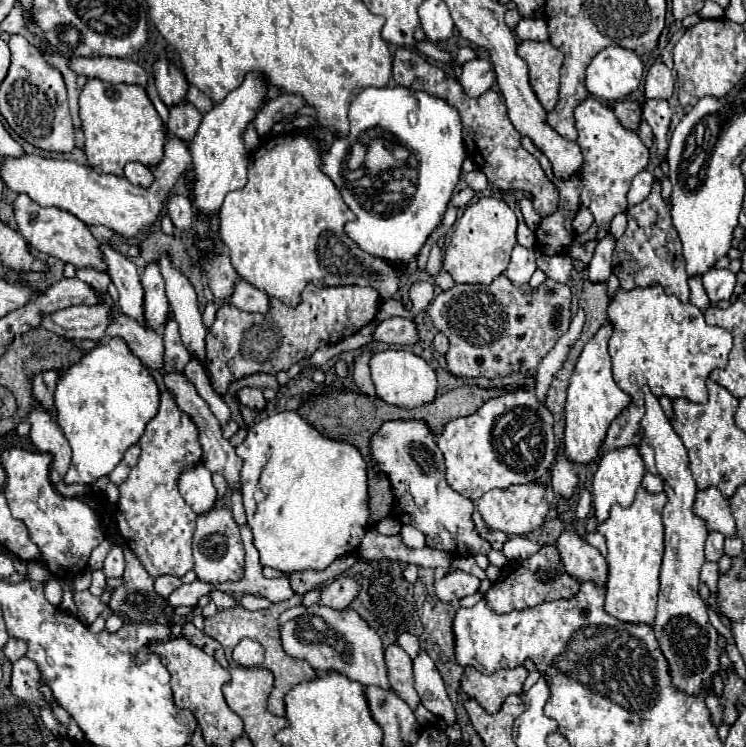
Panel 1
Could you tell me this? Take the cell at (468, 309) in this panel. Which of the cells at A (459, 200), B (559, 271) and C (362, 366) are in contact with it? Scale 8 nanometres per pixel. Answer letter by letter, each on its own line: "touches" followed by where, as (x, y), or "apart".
A: apart
B: touches (556, 280)
C: apart

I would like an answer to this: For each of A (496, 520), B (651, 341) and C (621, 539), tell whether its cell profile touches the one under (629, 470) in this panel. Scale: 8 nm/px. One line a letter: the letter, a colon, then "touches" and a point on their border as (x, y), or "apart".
A: apart
B: touches (619, 447)
C: touches (621, 504)

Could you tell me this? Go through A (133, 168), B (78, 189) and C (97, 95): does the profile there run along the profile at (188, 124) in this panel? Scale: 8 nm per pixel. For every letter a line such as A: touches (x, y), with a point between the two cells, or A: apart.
A: apart
B: touches (178, 137)
C: touches (165, 129)

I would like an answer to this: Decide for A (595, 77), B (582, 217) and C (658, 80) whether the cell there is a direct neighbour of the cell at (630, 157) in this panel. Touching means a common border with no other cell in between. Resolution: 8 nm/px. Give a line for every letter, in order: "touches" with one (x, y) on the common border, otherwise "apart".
A: touches (599, 99)
B: touches (590, 211)
C: apart

